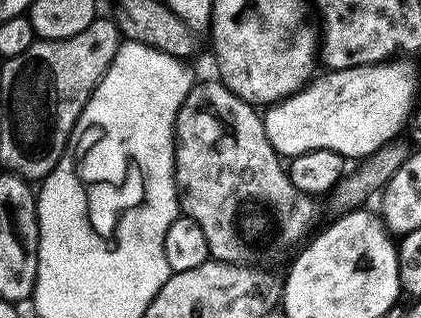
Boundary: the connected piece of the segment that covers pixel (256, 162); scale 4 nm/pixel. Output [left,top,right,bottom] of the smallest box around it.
[174,82,298,261]

